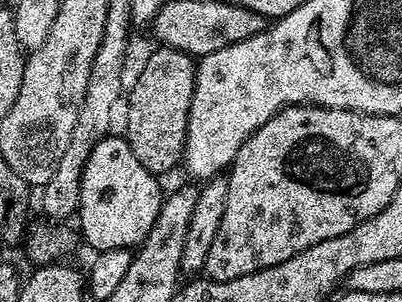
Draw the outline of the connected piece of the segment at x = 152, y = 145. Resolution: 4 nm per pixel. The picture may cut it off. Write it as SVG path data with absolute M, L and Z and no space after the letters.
M159 46L158 51L154 51L146 59L146 64L142 67L142 72L138 75L138 80L134 83L134 88L129 88L130 108L126 111L126 131L124 137L136 153L136 161L144 165L153 175L165 176L165 171L170 171L174 166L182 163L182 151L186 148L186 126L188 125L188 109L192 105L192 93L194 92L194 73L196 63L189 55L183 51L177 51L172 47Z

